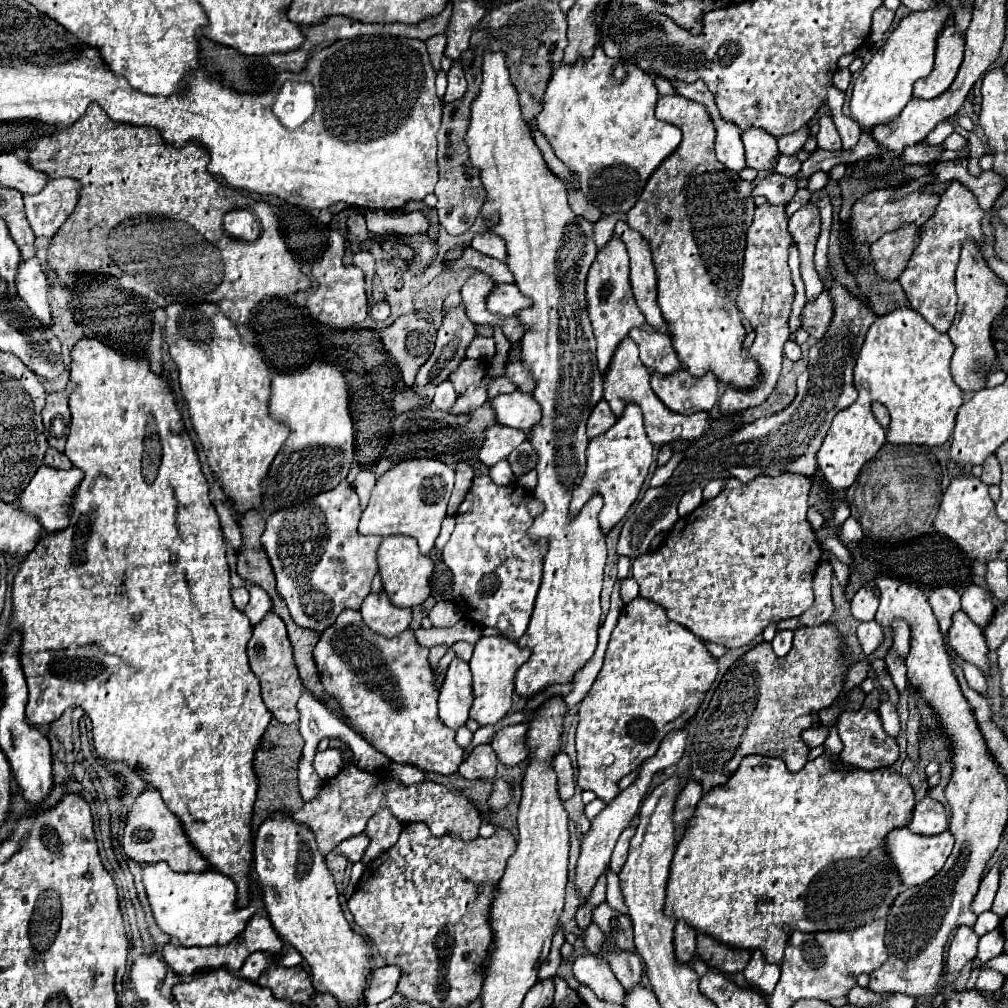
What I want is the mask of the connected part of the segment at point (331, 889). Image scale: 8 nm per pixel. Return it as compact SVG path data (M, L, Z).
M274 811L260 825L260 829L256 833L254 871L256 871L256 881L260 885L260 891L264 895L264 907L268 911L268 917L270 917L276 933L286 943L296 947L296 951L310 965L312 983L314 983L316 991L334 995L338 999L340 1007L354 1007L354 1005L362 1003L362 991L364 991L368 973L372 973L370 971L370 951L368 951L364 939L350 929L350 925L340 909L334 875L318 851L312 829L308 829L304 823L296 823L292 819L292 815L288 815L286 811Z

